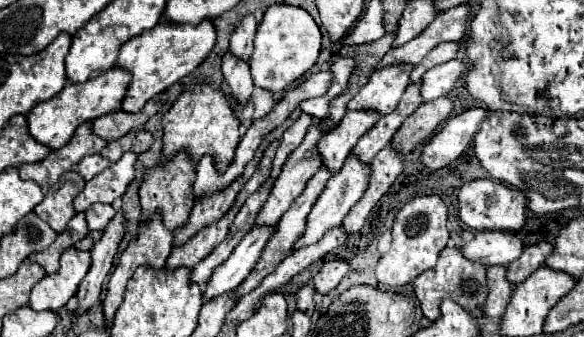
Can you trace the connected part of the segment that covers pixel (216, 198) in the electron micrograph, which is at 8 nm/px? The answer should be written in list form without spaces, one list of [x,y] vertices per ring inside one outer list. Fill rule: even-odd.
[[[263,147],[257,149],[255,157],[251,159],[251,165],[247,165],[247,169],[243,171],[245,175],[239,177],[239,181],[235,185],[223,189],[223,193],[213,193],[211,197],[203,197],[203,201],[195,201],[195,205],[191,209],[191,217],[187,221],[187,229],[179,229],[179,233],[173,235],[173,247],[183,245],[183,241],[189,241],[191,237],[195,237],[205,227],[217,223],[231,209],[231,205],[235,203],[235,197],[239,195],[243,185],[251,179],[261,157],[263,157]]]

